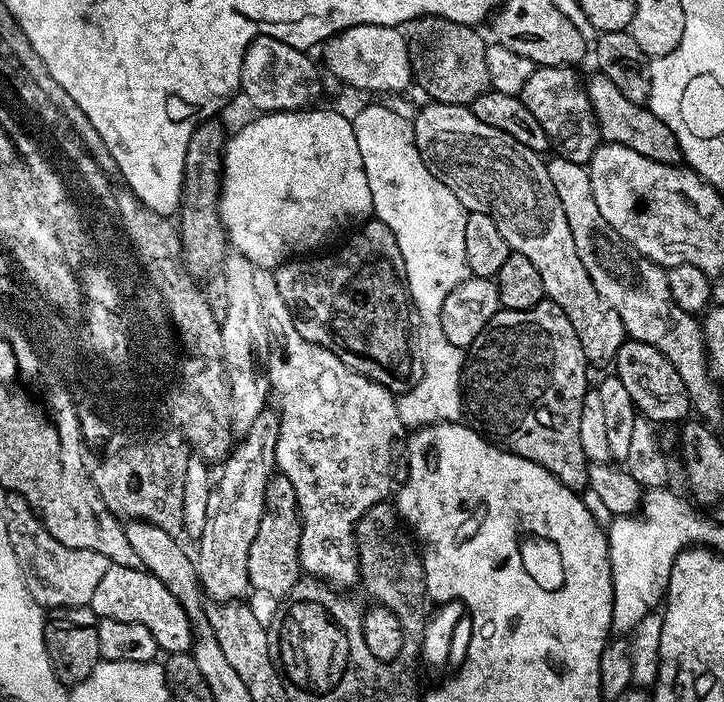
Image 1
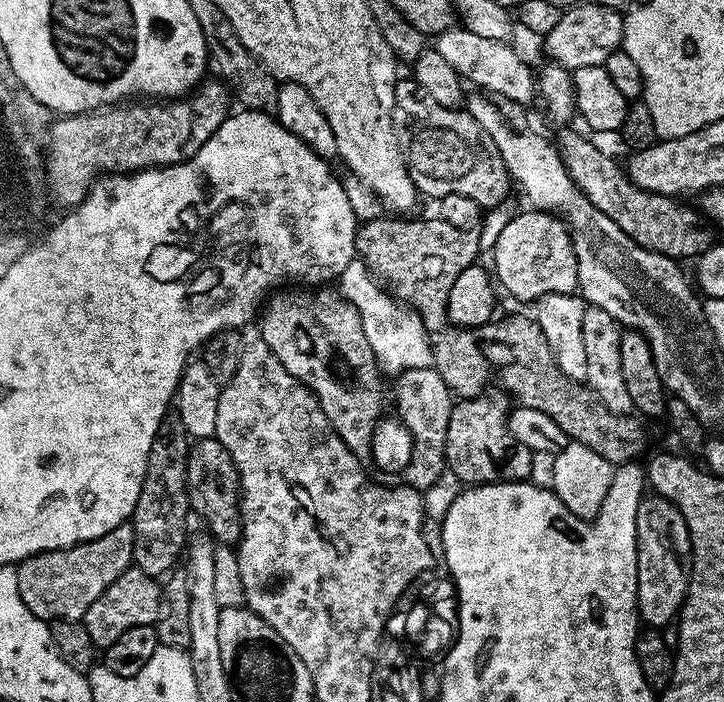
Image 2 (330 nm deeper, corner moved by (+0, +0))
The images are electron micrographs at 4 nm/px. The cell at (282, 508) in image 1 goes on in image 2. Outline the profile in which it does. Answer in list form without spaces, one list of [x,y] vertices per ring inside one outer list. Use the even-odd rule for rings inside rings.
[[[214,438],[196,440],[188,450],[188,507],[208,523],[207,531],[220,546],[240,543],[240,475],[234,466],[234,458]]]

